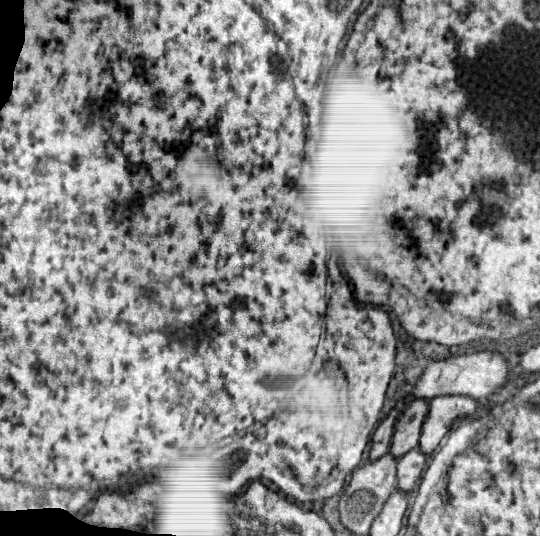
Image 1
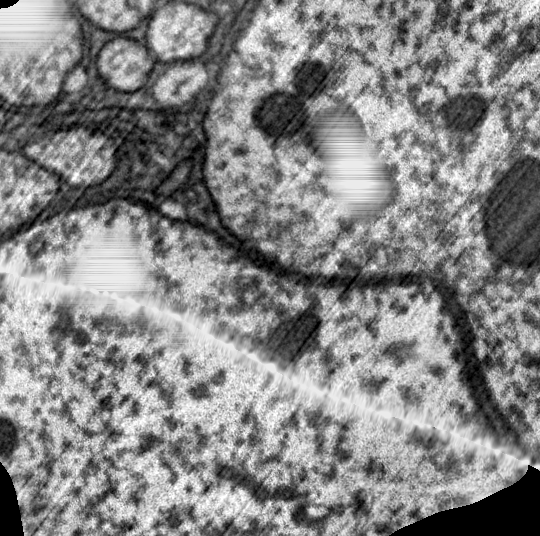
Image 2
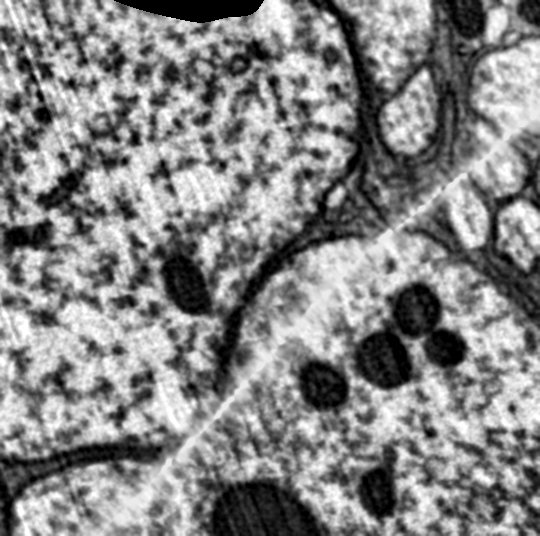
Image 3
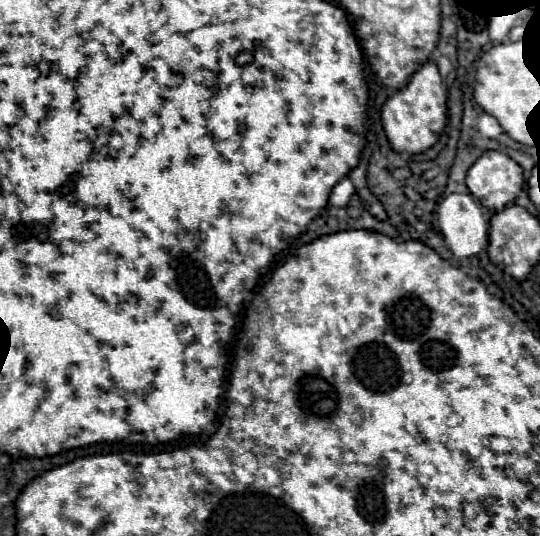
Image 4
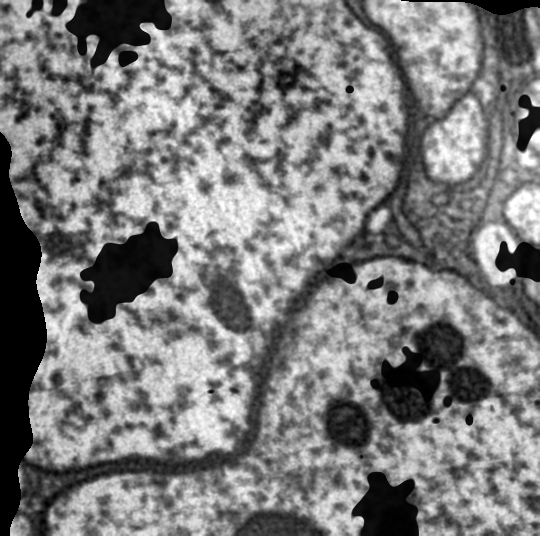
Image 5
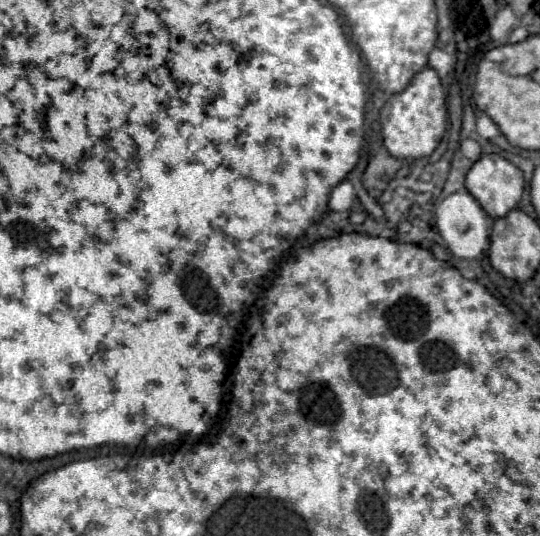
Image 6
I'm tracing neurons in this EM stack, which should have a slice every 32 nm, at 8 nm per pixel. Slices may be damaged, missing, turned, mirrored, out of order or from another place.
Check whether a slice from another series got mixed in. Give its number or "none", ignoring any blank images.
1

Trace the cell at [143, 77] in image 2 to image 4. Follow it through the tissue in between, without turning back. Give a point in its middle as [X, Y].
[495, 180]

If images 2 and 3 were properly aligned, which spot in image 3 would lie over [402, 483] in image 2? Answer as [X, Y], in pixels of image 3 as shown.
[25, 343]

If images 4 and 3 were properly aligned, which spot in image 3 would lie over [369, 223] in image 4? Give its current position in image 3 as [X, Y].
[364, 231]

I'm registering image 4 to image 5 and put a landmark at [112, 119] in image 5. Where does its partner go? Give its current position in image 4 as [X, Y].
[71, 104]

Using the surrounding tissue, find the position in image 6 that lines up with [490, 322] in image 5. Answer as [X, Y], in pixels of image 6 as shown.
[457, 293]

